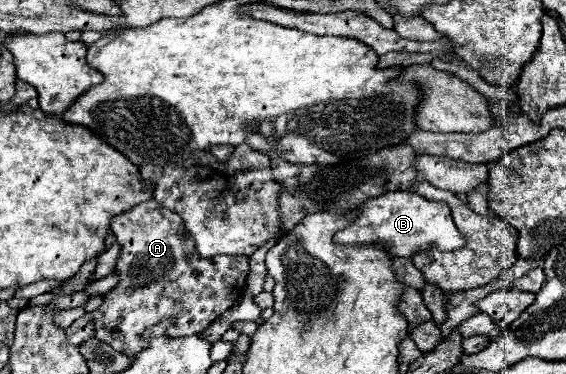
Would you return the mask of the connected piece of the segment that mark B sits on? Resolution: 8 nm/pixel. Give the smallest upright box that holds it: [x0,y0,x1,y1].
[334,191,466,257]

